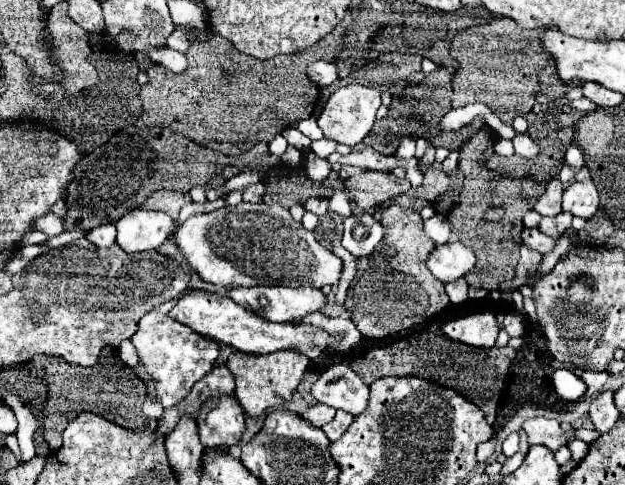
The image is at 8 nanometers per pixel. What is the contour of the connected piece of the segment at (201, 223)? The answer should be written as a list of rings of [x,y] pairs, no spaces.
[[[239,203],[237,207],[223,207],[211,213],[193,215],[187,223],[181,223],[175,241],[189,265],[199,273],[199,277],[215,287],[255,287],[255,285],[283,285],[283,287],[315,287],[335,285],[341,277],[343,261],[327,251],[311,231],[307,231],[301,223],[293,221],[291,213],[281,205],[265,205],[265,203]]]

